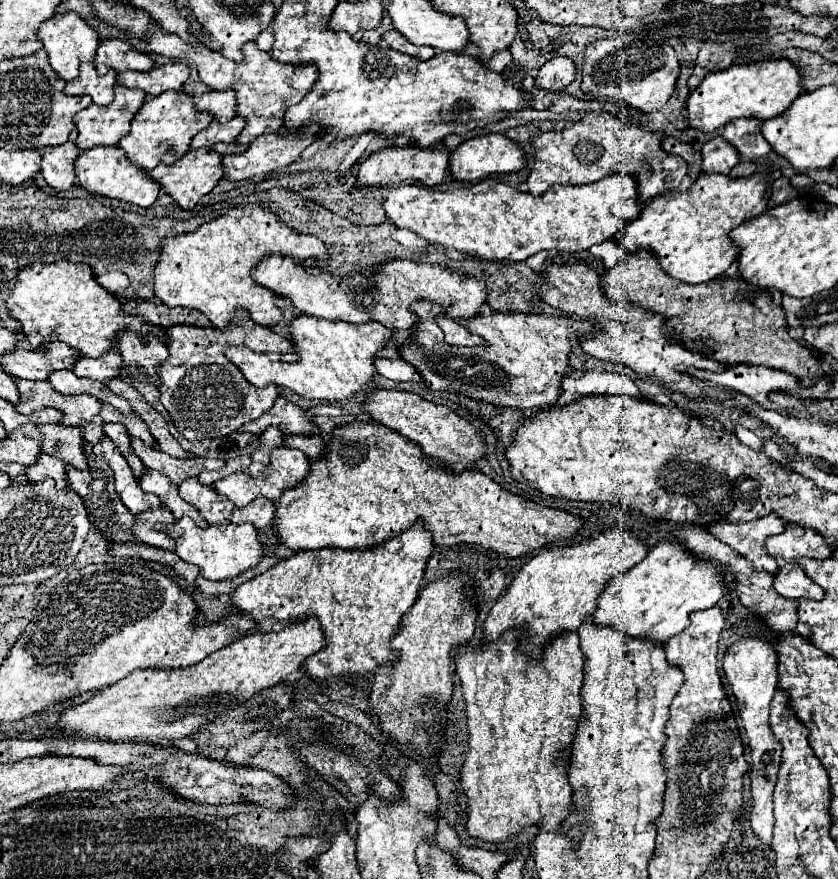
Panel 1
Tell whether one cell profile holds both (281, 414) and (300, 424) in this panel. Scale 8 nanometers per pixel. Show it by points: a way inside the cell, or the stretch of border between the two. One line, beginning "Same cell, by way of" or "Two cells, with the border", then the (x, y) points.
Same cell, by way of (290, 417)

